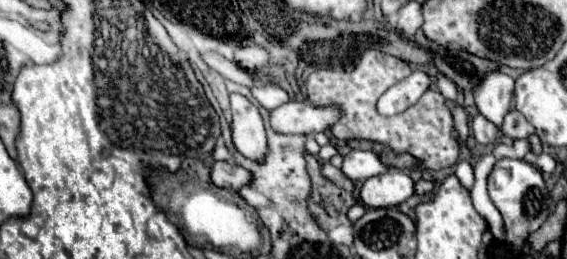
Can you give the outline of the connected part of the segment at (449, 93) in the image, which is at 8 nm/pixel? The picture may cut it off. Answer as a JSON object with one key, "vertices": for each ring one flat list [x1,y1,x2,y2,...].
{"vertices":[[438,75,436,83,438,83,438,89,440,89,440,93,442,93,446,99,449,99,450,101,456,101,456,97,458,97,458,89,456,89,456,85,454,85,450,79,446,79,446,77]]}

